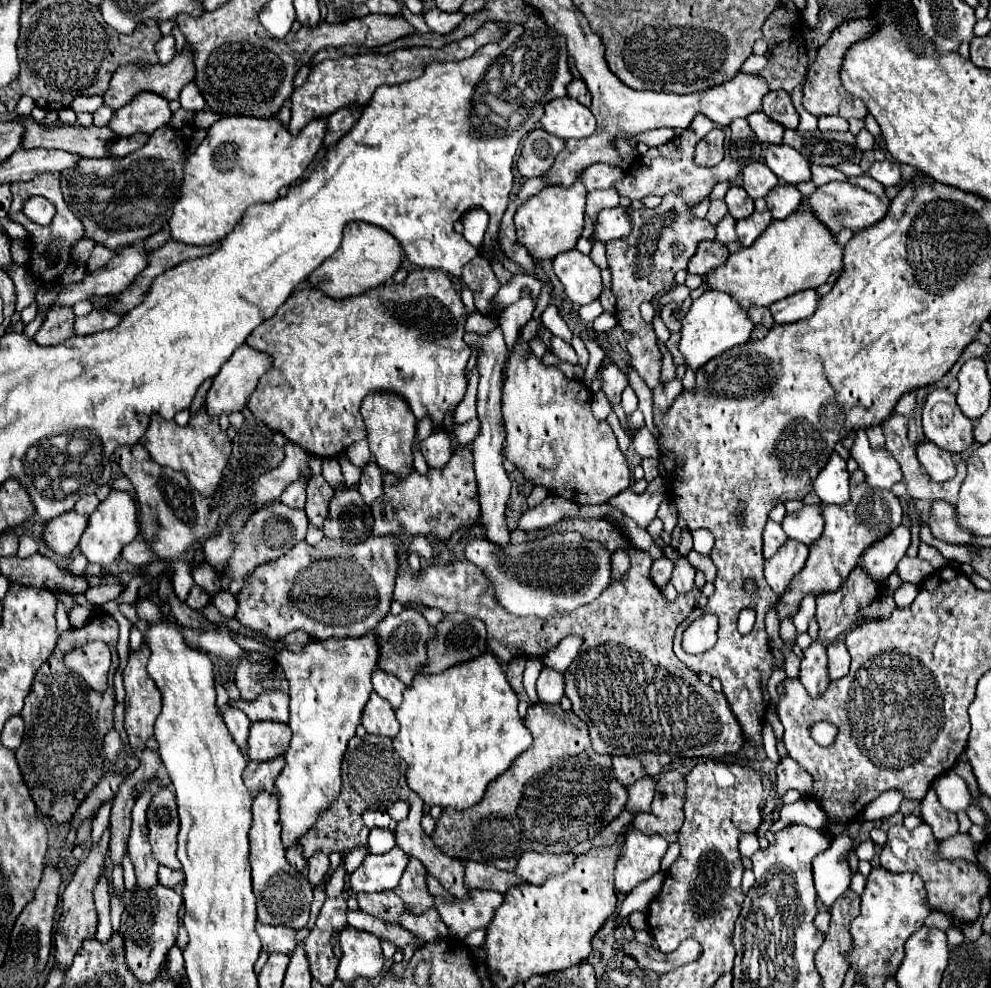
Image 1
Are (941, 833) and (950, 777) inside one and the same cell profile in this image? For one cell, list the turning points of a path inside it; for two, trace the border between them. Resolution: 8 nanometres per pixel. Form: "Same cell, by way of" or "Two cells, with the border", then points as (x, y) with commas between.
Two cells, with the border (933, 786), (935, 792), (938, 794), (940, 803), (943, 805), (943, 808), (946, 808), (948, 809), (948, 811), (951, 811), (952, 813), (956, 814)

